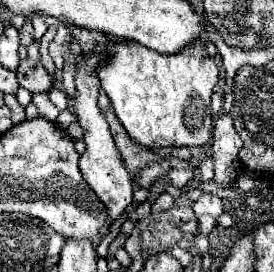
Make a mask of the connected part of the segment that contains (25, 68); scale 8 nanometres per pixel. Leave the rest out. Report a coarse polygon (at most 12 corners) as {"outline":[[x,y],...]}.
{"outline":[[21,60],[17,78],[31,94],[49,92],[53,86],[43,64]]}

